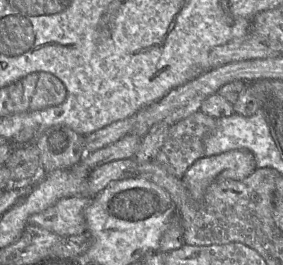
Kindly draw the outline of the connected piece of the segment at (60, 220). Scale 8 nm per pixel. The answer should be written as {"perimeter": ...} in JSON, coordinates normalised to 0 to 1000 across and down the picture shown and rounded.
{"perimeter":[[[322,740],[223,747],[173,785],[117,808],[99,849],[159,860],[216,898],[276,887],[307,868],[300,800]]]}

